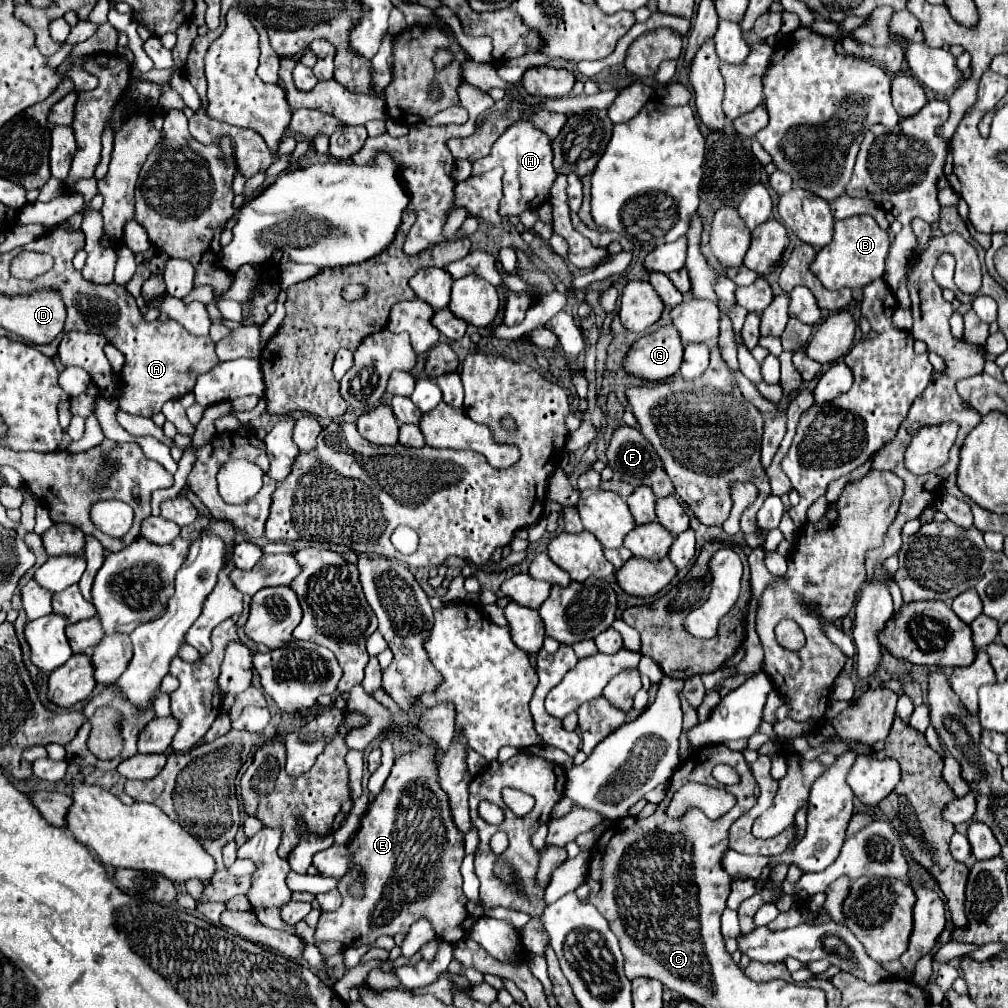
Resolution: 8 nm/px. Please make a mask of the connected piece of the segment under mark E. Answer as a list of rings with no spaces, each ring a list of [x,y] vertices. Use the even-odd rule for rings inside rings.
[[[420,747],[410,755],[404,755],[394,761],[392,773],[386,779],[380,795],[374,797],[370,809],[360,819],[360,829],[356,837],[350,841],[350,851],[354,853],[354,863],[362,865],[362,871],[348,871],[338,885],[342,895],[342,905],[332,913],[322,913],[316,925],[314,941],[326,943],[336,941],[344,947],[356,945],[374,945],[382,935],[398,935],[408,933],[410,925],[418,917],[428,917],[436,935],[448,943],[456,943],[464,939],[474,923],[482,915],[482,909],[476,907],[476,917],[470,915],[470,903],[462,891],[462,875],[460,863],[464,859],[464,837],[452,823],[448,797],[438,787],[438,769],[434,763],[434,749]],[[362,879],[362,895],[356,899],[350,893],[350,885]]]

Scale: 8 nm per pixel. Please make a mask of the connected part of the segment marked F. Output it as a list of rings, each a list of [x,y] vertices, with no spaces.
[[[622,425],[620,429],[616,429],[616,433],[612,435],[610,445],[606,449],[606,457],[608,457],[608,465],[612,467],[612,471],[622,481],[632,483],[634,487],[648,485],[648,487],[652,487],[652,491],[654,491],[656,497],[668,497],[668,495],[674,493],[674,485],[668,479],[666,471],[664,471],[664,467],[660,463],[660,457],[656,455],[654,447],[644,439],[644,435],[638,429],[632,429],[632,427],[626,427],[626,425]]]

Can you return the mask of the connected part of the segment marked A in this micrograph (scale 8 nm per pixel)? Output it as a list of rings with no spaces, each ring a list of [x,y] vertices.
[[[52,227],[42,237],[28,243],[24,249],[50,253],[54,257],[54,267],[40,275],[40,287],[52,287],[62,293],[62,299],[68,309],[64,331],[100,331],[104,333],[112,345],[116,345],[124,357],[122,381],[124,391],[120,391],[120,409],[132,415],[154,415],[162,409],[166,401],[172,399],[172,387],[176,389],[176,397],[190,393],[196,377],[200,373],[210,371],[220,359],[214,353],[214,343],[210,337],[198,337],[198,347],[194,347],[194,335],[190,335],[180,323],[174,319],[160,323],[144,323],[142,313],[130,293],[122,285],[110,283],[110,287],[100,287],[86,281],[74,267],[72,259],[78,249],[84,249],[84,233],[80,229],[70,227]]]

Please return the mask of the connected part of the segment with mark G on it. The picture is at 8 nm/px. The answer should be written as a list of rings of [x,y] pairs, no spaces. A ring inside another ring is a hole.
[[[662,325],[656,331],[640,337],[628,351],[624,365],[630,373],[644,379],[666,379],[680,369],[684,355],[682,339],[672,325]]]

